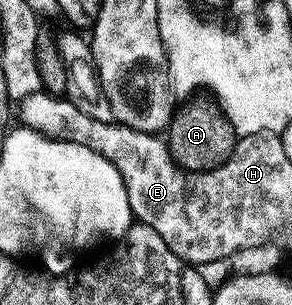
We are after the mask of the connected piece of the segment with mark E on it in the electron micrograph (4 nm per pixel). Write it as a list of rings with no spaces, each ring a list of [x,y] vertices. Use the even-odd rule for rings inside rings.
[[[47,92],[32,93],[20,98],[21,121],[26,129],[42,133],[56,141],[79,143],[79,147],[91,147],[103,159],[107,159],[119,171],[123,179],[123,187],[127,187],[127,199],[134,218],[140,224],[159,231],[163,243],[179,243],[172,245],[171,251],[179,255],[185,262],[202,267],[208,261],[221,261],[240,249],[256,250],[257,246],[257,209],[243,209],[243,207],[215,207],[215,219],[209,217],[209,233],[189,233],[191,225],[185,225],[185,217],[179,203],[185,203],[179,193],[179,179],[173,157],[169,153],[168,144],[160,136],[150,133],[139,133],[126,125],[119,125],[116,121],[100,121],[91,119],[91,115],[83,115],[75,103],[65,100],[64,97],[53,97]],[[217,227],[217,229],[215,229]],[[213,229],[213,231],[211,231]],[[185,243],[193,245],[185,245]]]

